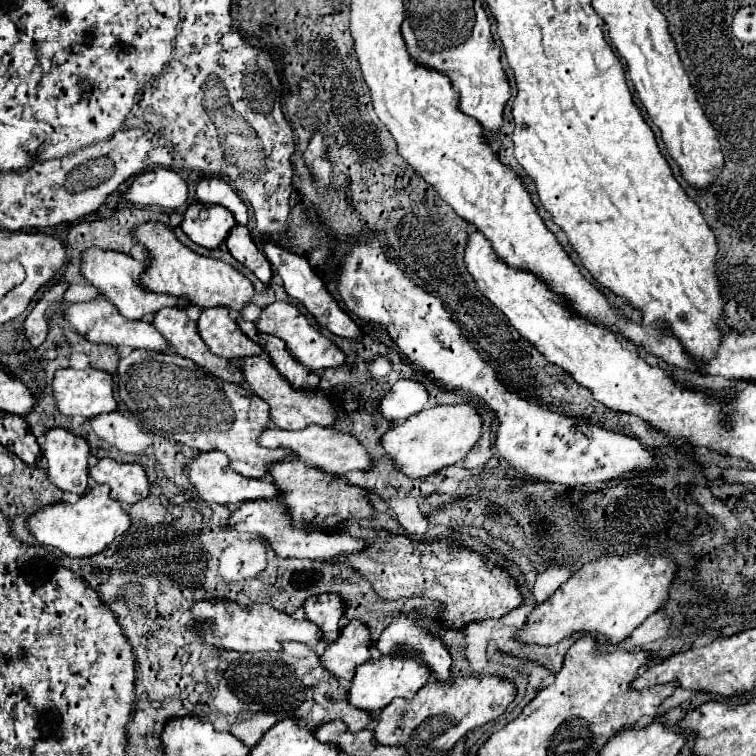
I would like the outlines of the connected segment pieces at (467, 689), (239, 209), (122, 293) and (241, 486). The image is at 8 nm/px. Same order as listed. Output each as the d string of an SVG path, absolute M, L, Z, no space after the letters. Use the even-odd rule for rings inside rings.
M469 675L453 681L431 681L423 685L415 699L397 699L387 705L373 729L377 743L381 745L403 745L409 751L429 747L431 751L449 751L461 737L471 729L481 727L505 713L511 701L515 701L517 689L505 677L499 675Z
M219 177L203 179L197 185L197 199L201 203L207 203L207 205L227 207L233 213L233 217L239 225L247 225L247 207L245 207L245 203L239 199L239 195L223 179L219 179Z
M91 247L81 265L81 273L89 283L93 283L97 289L103 291L103 295L127 317L127 319L147 319L155 315L163 307L181 307L187 309L191 305L185 297L171 297L165 293L153 293L141 285L141 275L145 271L145 261L137 261L125 253L117 251L103 251L97 247Z
M221 451L201 453L199 459L195 459L187 465L187 473L189 473L191 483L195 485L195 491L207 503L237 505L237 503L249 501L249 499L273 499L273 497L281 495L281 489L277 489L277 485L273 485L273 481L249 479L249 477L241 477L241 473L233 473L233 469L229 469L229 457L225 457L225 453L221 453Z

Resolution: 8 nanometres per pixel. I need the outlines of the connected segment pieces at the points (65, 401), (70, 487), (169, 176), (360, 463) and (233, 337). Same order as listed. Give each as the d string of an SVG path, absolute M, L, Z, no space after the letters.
M59 369L53 381L53 399L57 401L57 409L69 417L83 417L85 421L101 415L117 411L117 401L113 393L113 375L99 371L99 369Z
M49 429L45 433L43 455L49 463L49 479L67 493L81 497L89 489L89 443L85 437L73 435L67 429Z
M153 167L135 175L123 197L133 205L175 209L187 203L187 185L175 171Z
M309 425L301 431L281 431L281 429L267 429L261 433L259 443L263 447L289 447L297 459L303 463L315 465L317 469L323 469L333 475L343 475L353 469L369 469L373 467L371 455L365 451L365 447L359 443L357 437L331 429L331 427L321 427L321 425Z
M227 307L203 309L197 327L209 349L223 359L243 359L263 353L261 345L251 341L229 317Z

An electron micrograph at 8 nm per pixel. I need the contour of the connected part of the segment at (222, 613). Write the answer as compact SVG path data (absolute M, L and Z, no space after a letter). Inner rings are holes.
M199 601L193 607L193 615L199 615L199 621L205 623L201 629L203 641L223 647L227 651L239 653L257 653L257 651L281 651L285 641L299 641L311 647L321 645L321 629L307 619L293 619L291 615L273 609L271 605L251 605L249 609L239 607L231 601Z

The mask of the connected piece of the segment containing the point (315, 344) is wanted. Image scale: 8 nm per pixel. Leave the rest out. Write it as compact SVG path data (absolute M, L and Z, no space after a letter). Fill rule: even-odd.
M277 301L269 307L263 309L263 315L261 319L257 321L257 329L261 333L267 333L267 335L275 335L279 339L283 339L287 345L289 345L289 351L291 355L301 363L305 365L307 369L311 369L313 373L323 373L323 369L329 369L329 367L341 367L345 363L345 353L335 345L331 343L329 337L321 335L309 321L307 317L289 301Z

